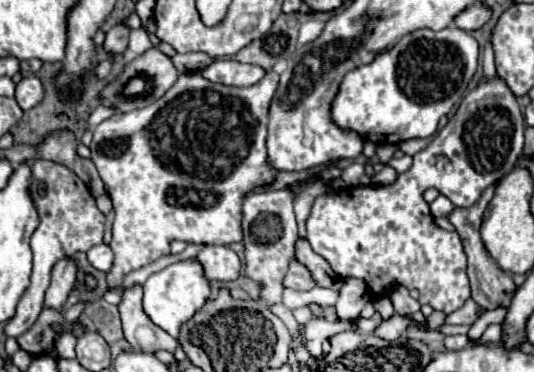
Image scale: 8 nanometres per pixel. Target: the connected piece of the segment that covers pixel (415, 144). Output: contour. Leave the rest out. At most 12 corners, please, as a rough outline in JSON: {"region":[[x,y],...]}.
{"region":[[432,137],[426,139],[408,139],[400,143],[410,155],[414,151],[426,149],[432,141]]}

